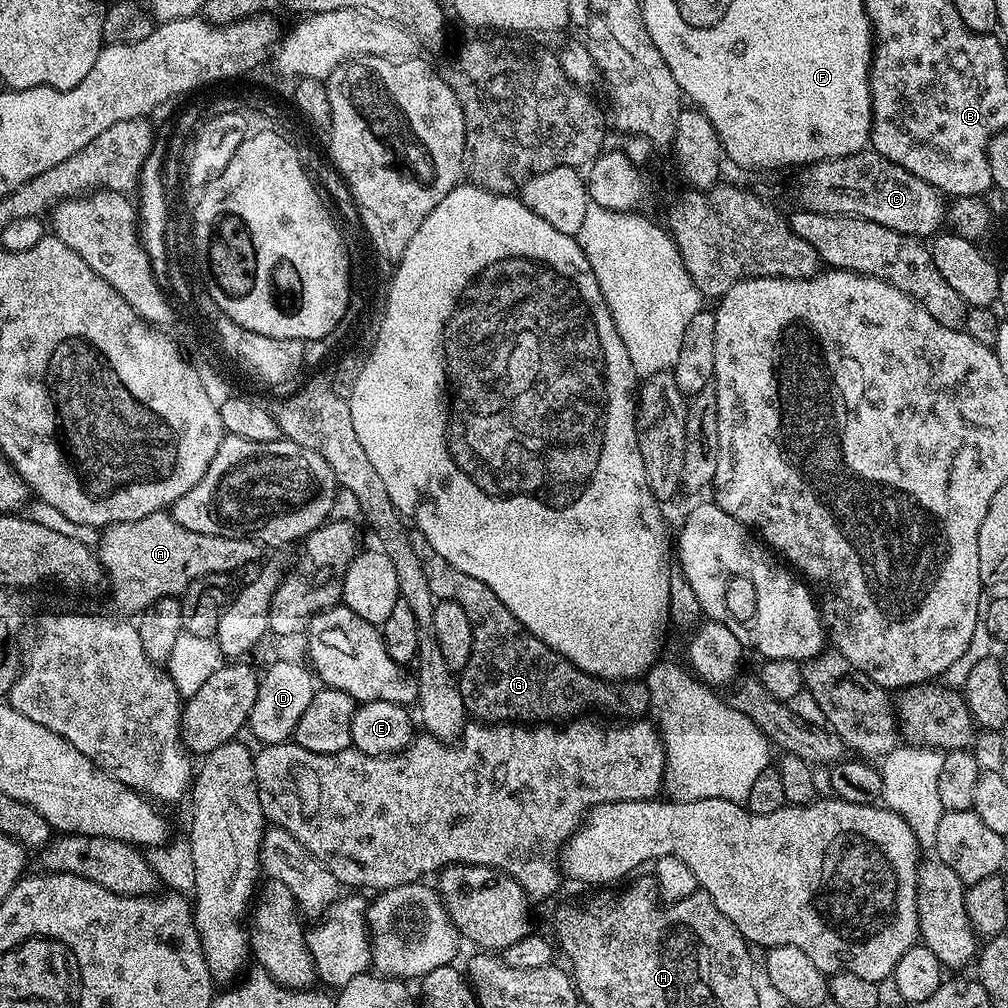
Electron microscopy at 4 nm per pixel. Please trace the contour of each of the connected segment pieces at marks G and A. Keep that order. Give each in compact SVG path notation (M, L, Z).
M419 534L412 536L412 545L424 563L428 585L437 601L449 600L462 606L462 614L470 618L472 649L470 658L459 669L464 711L473 721L485 724L523 722L529 726L567 722L583 717L591 708L609 712L609 717L620 722L631 722L647 717L650 712L650 690L643 679L603 680L583 672L574 662L558 654L542 642L478 578L462 574L458 566L450 566Z
M161 510L146 518L138 518L134 522L110 524L99 533L100 548L98 555L104 570L107 583L112 583L112 600L124 612L139 614L167 596L179 597L188 588L190 582L202 578L206 574L233 574L238 566L246 562L259 561L261 545L246 536L215 536L214 534L194 534L186 530L167 511Z

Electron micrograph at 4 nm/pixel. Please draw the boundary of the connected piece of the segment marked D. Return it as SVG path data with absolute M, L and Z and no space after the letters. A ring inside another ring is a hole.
M276 660L260 676L258 694L248 714L246 728L247 731L252 731L254 739L260 740L261 745L285 743L295 733L298 718L302 718L306 706L310 706L314 676L303 663L301 664L296 660Z

